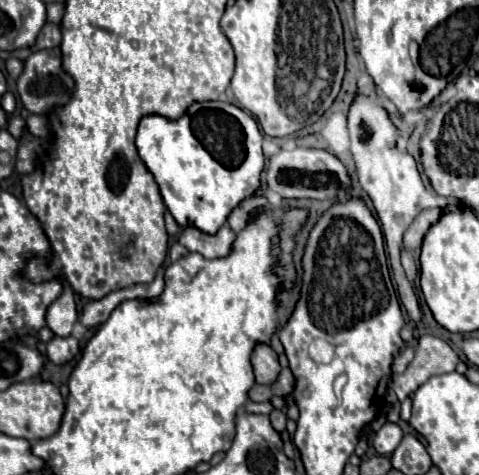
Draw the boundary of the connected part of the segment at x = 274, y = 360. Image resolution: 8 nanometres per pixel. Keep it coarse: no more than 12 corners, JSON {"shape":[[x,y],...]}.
{"shape":[[256,346],[252,366],[258,384],[270,386],[280,374],[278,354]]}

